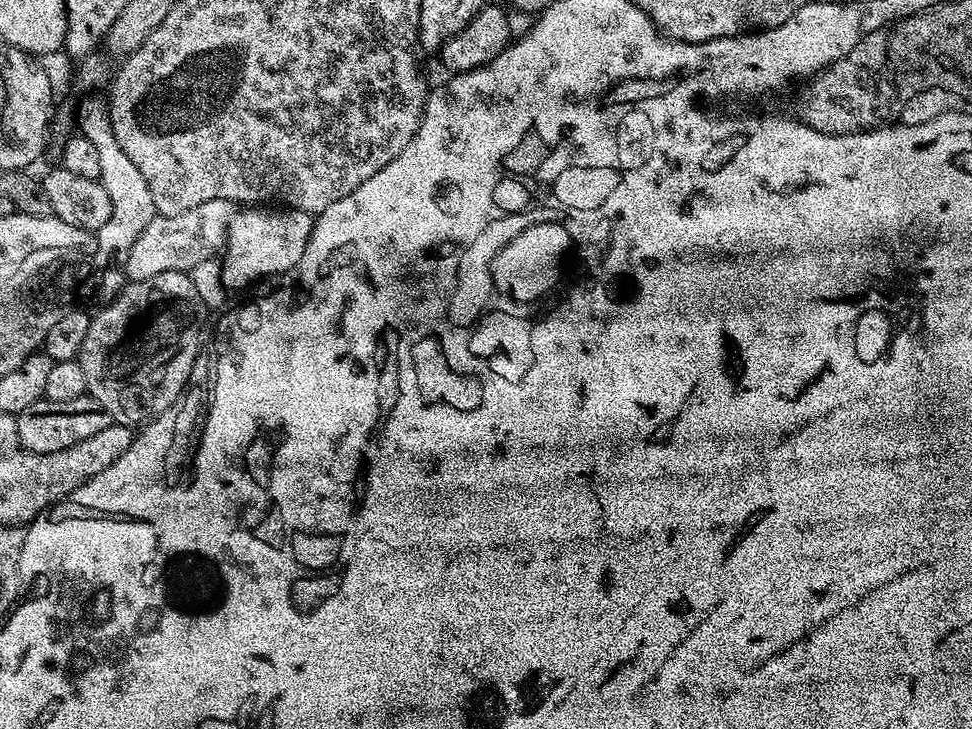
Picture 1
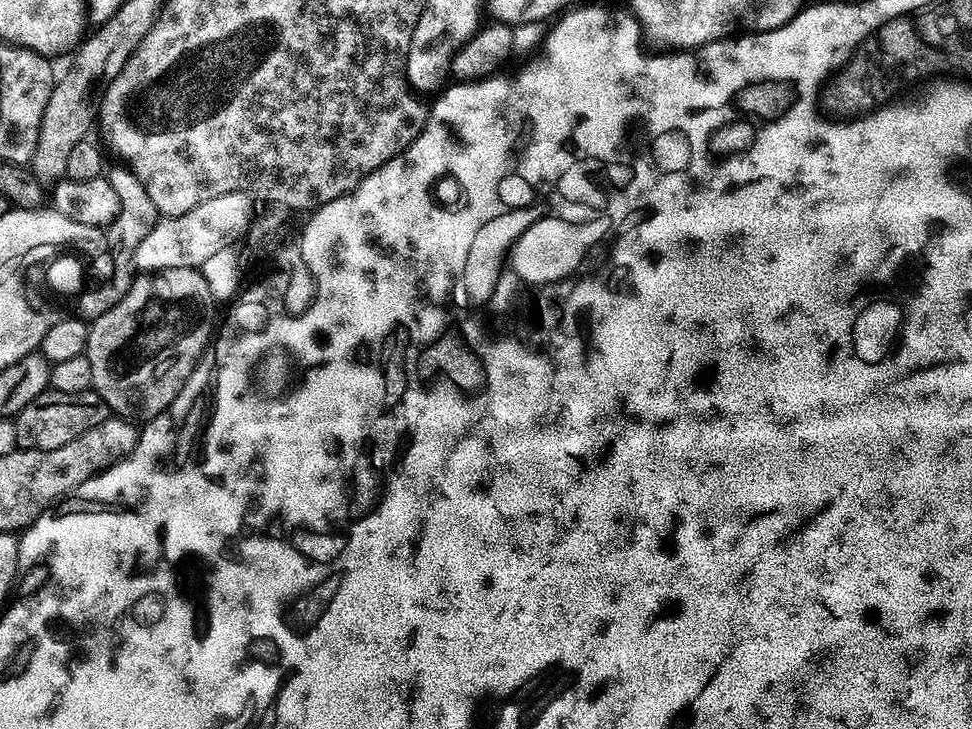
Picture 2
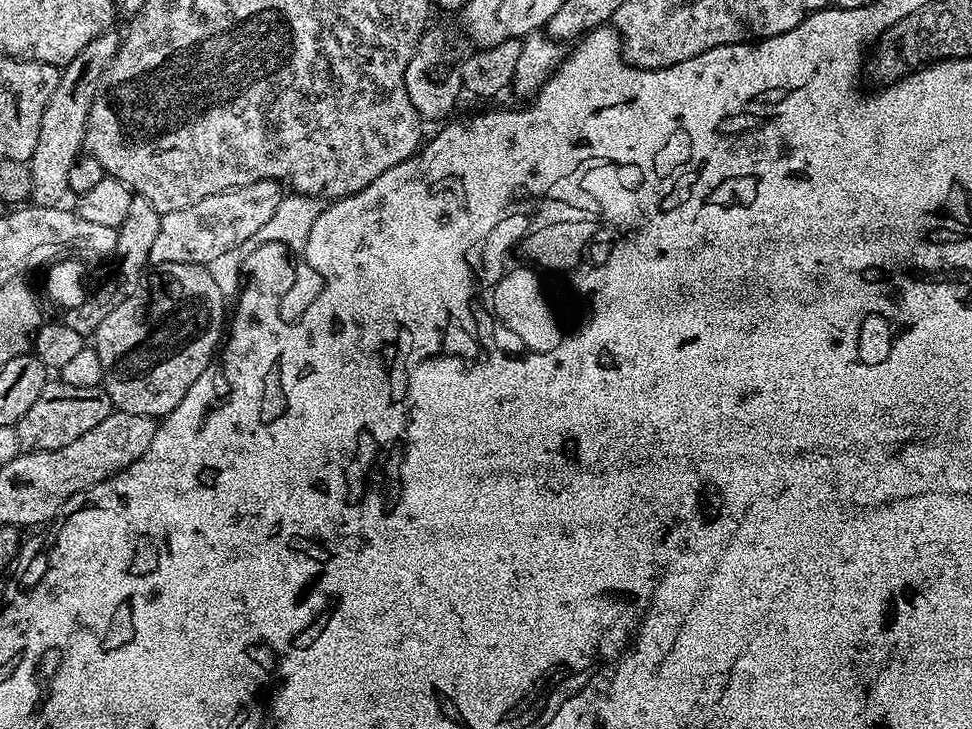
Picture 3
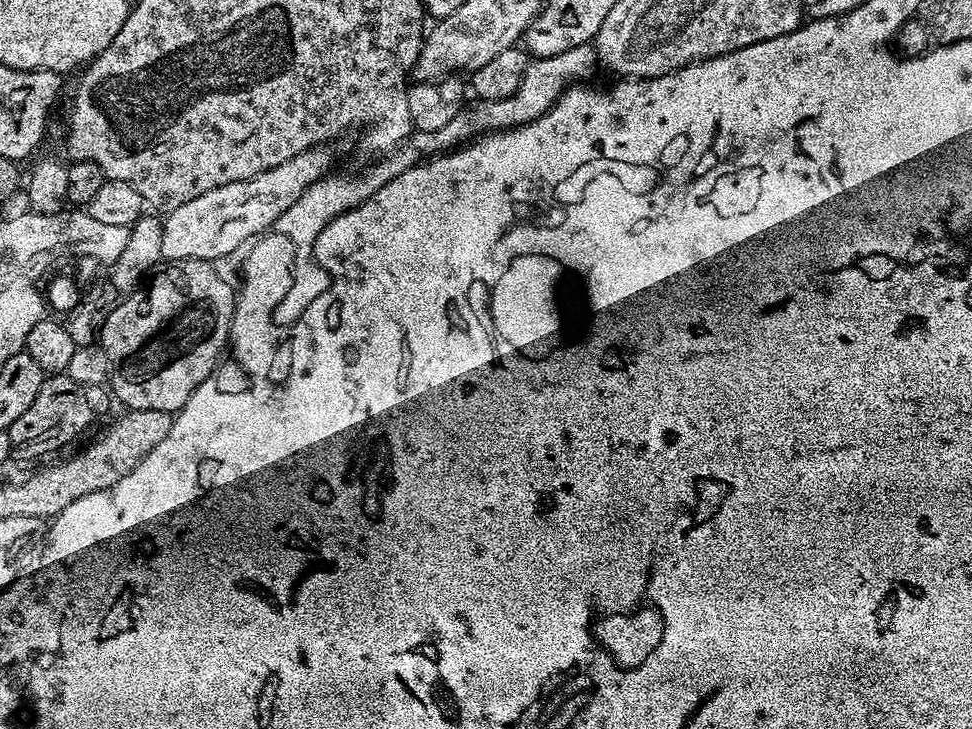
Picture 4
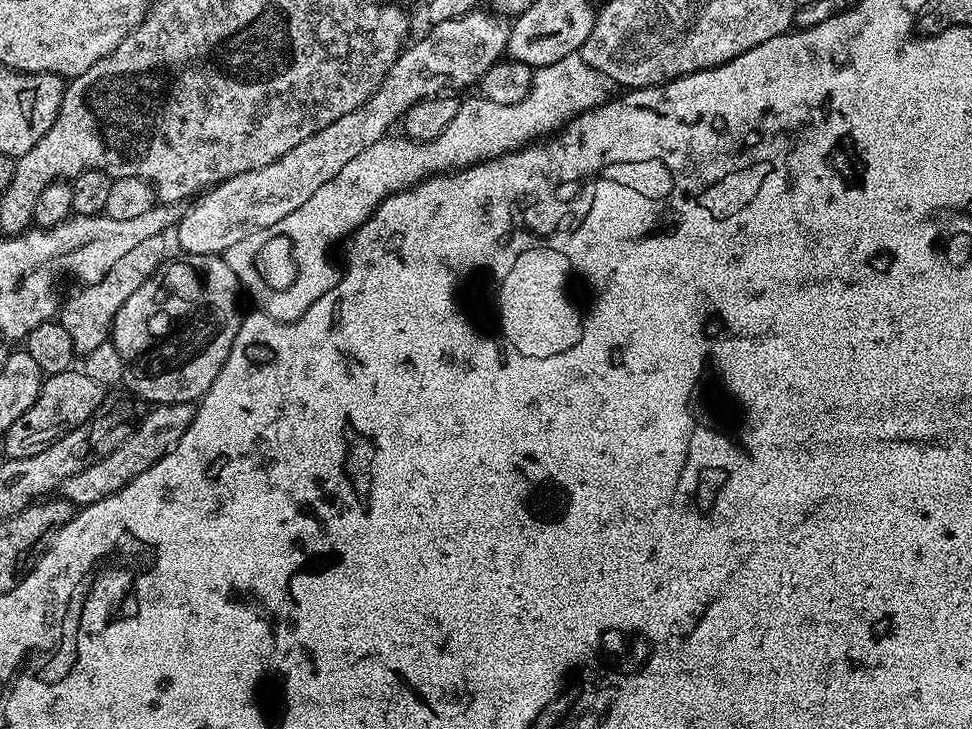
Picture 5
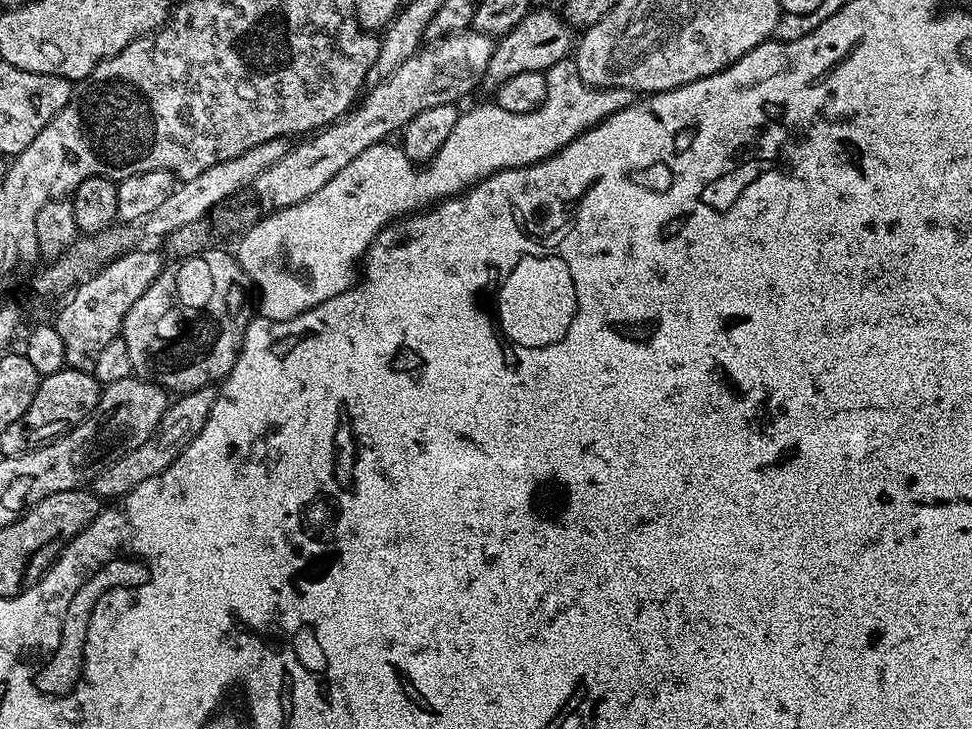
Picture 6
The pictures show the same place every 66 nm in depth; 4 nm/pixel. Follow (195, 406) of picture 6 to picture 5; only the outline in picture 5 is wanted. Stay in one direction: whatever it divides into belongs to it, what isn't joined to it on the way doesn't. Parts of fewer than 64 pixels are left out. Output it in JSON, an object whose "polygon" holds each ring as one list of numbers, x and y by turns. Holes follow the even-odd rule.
{"polygon":[[157,404,147,409,144,421,135,425,131,436,125,440,121,448,114,449,106,458,86,466,78,474,74,474,62,485,62,496,71,500,73,505,93,504,118,490,122,490,138,474,150,470,171,448,182,438,182,434,190,426,194,411,192,404]]}

